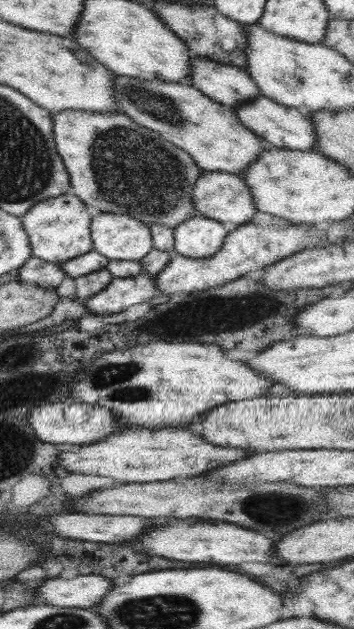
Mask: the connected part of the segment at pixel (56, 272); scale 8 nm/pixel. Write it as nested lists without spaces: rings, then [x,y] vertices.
[[[31,256],[25,264],[18,270],[18,280],[24,283],[31,283],[41,287],[55,287],[65,278],[58,263],[52,263],[47,260],[40,260]]]

